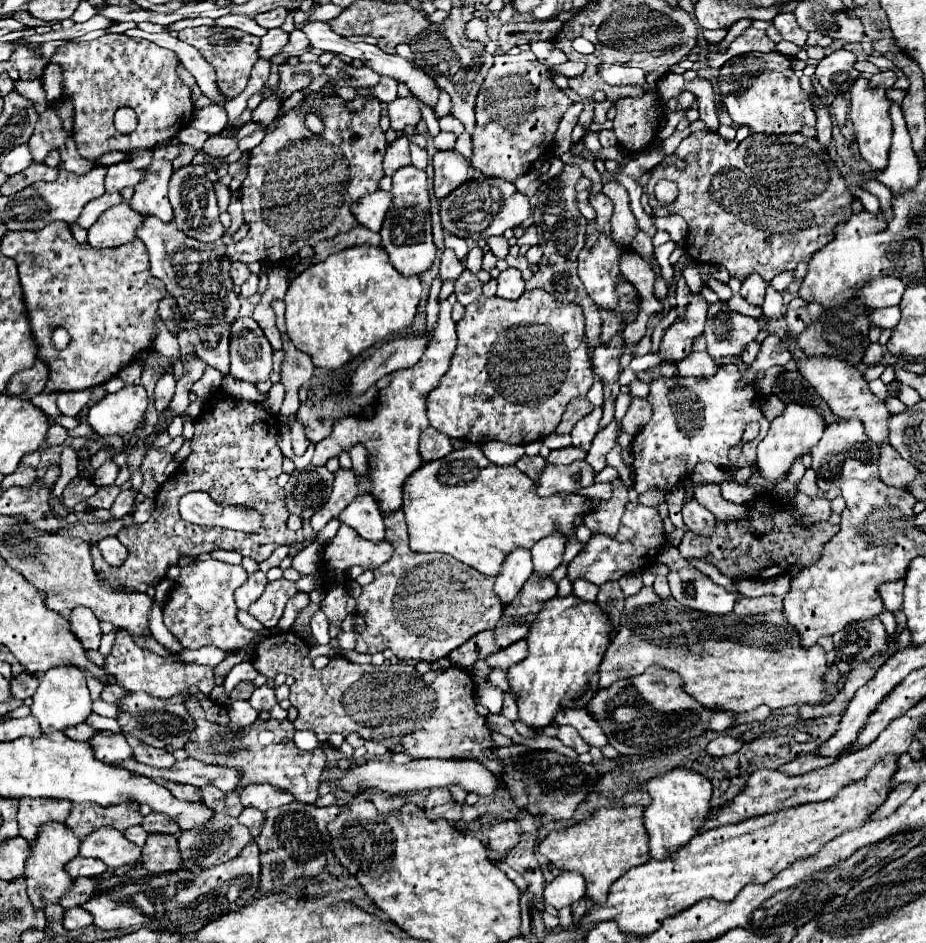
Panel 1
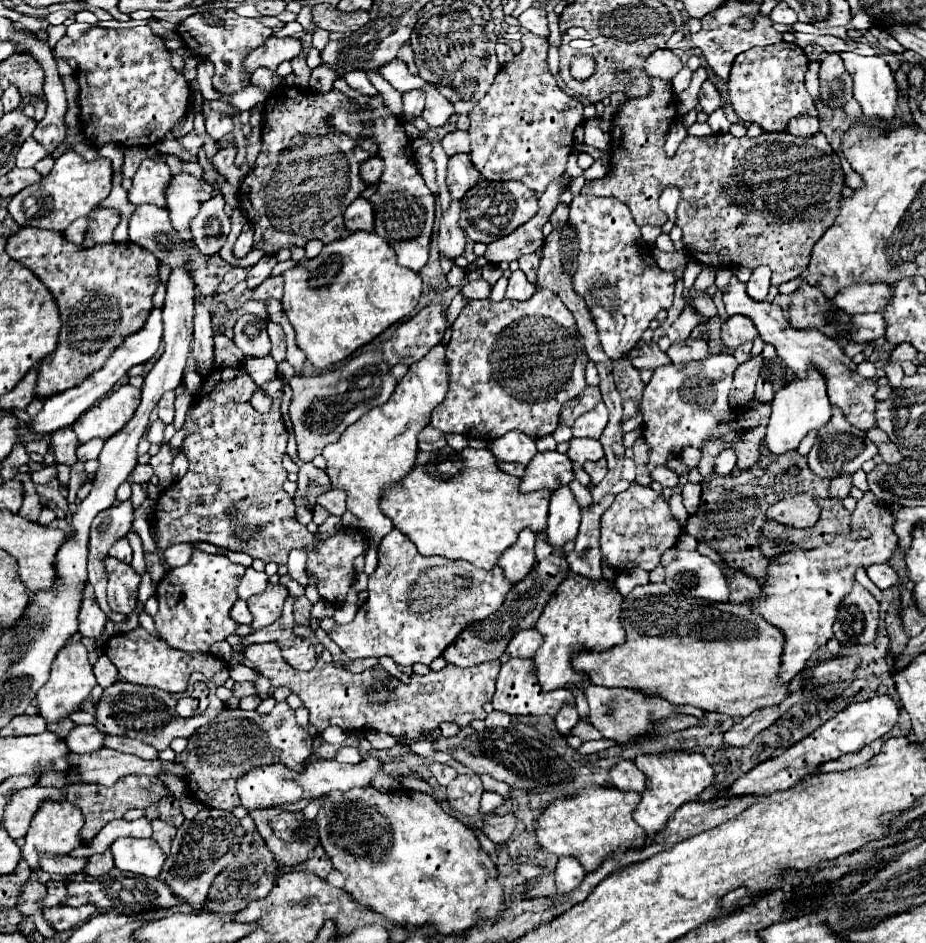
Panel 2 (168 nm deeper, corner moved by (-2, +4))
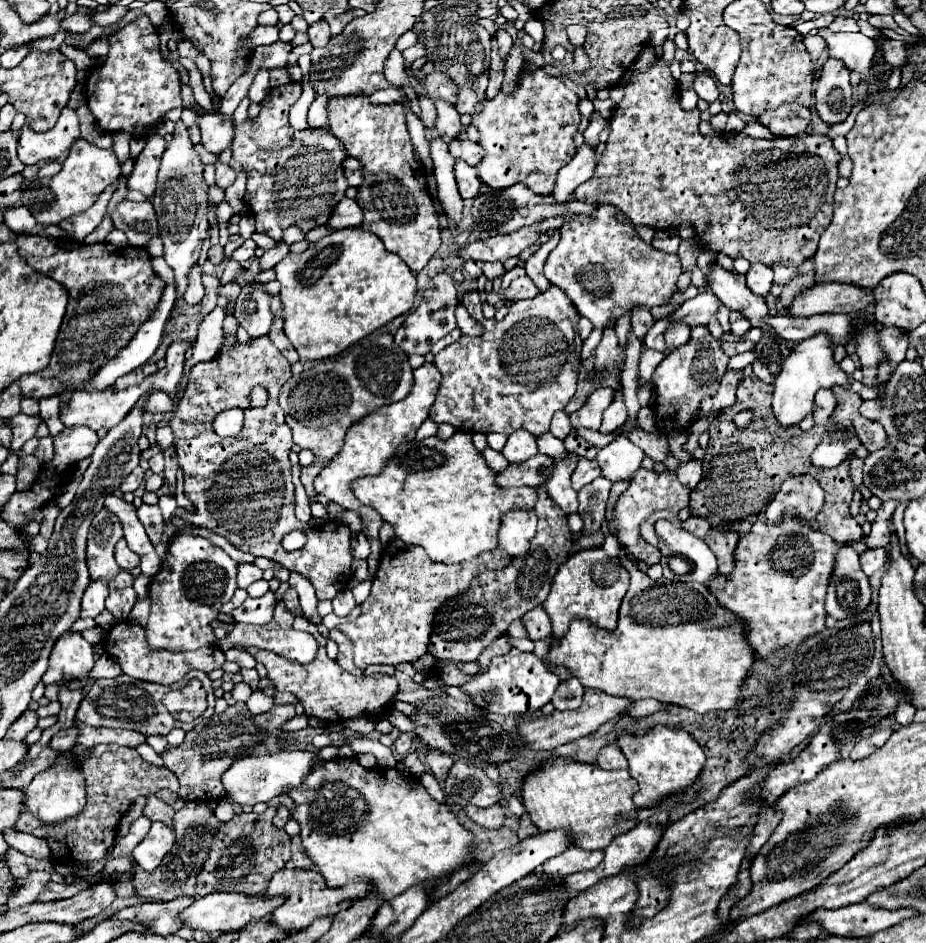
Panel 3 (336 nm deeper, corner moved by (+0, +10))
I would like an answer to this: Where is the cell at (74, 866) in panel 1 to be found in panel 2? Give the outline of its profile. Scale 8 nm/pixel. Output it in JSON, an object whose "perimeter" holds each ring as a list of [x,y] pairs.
{"perimeter":[[[42,855],[42,869],[50,875],[72,875],[82,873],[86,867],[86,859],[70,857],[70,855]]]}

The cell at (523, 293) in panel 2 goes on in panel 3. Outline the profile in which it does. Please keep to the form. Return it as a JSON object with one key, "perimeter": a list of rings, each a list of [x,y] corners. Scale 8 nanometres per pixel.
{"perimeter":[[[526,275],[526,277],[518,277],[510,283],[510,287],[506,289],[506,299],[508,301],[520,301],[520,299],[534,299],[540,293],[540,289],[534,285],[534,281]]]}

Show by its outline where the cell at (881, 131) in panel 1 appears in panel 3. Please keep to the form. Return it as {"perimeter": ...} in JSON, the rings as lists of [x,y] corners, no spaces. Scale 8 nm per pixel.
{"perimeter":[[[822,29],[820,35],[826,39],[828,43],[828,53],[830,57],[834,59],[842,59],[844,65],[850,69],[850,71],[856,71],[864,77],[864,81],[868,83],[868,87],[874,91],[876,95],[876,89],[880,85],[880,81],[876,77],[868,77],[868,73],[872,73],[872,61],[874,61],[874,55],[876,55],[876,43],[866,37],[864,33],[842,33],[842,31],[830,31],[830,29]]]}

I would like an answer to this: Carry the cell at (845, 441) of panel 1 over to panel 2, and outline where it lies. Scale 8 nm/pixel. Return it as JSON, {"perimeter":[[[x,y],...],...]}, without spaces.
{"perimeter":[[[832,409],[832,419],[826,427],[822,427],[822,431],[818,431],[816,443],[812,447],[812,451],[808,453],[808,467],[818,475],[818,477],[826,477],[826,479],[834,479],[840,473],[856,473],[864,461],[874,459],[878,455],[876,445],[866,437],[866,431],[846,423],[846,417],[840,409]]]}

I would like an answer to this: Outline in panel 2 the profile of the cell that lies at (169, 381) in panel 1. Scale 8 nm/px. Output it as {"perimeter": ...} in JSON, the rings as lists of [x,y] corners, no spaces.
{"perimeter":[[[166,391],[162,395],[162,399],[158,401],[158,417],[164,423],[172,423],[172,419],[174,419],[174,397],[176,397],[174,391]]]}

